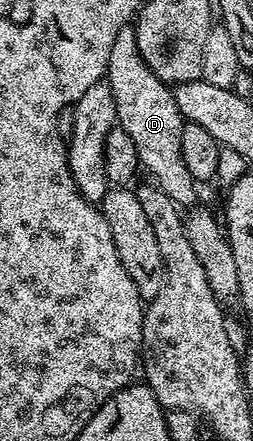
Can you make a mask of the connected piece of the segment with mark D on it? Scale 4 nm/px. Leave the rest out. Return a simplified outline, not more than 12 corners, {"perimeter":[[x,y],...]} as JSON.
{"perimeter":[[133,25],[117,31],[105,79],[139,165],[175,204],[198,182],[180,149],[173,89],[144,62]]}

